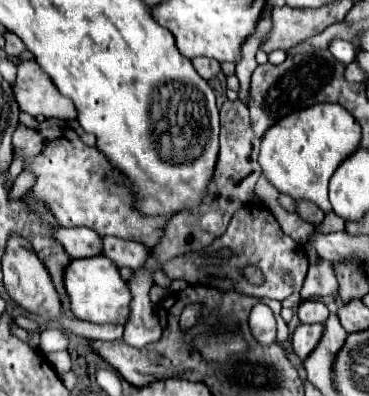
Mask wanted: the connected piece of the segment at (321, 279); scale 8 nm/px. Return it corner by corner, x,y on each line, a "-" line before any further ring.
319,258
317,264
309,266
307,278
301,288
301,298
308,300
309,296
329,296
333,292
337,292
337,280
333,276
331,262

